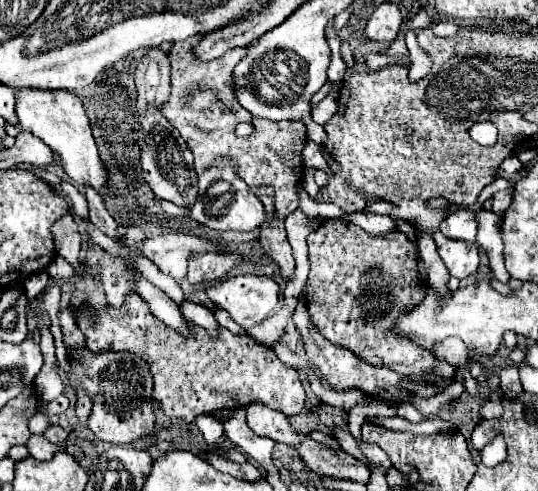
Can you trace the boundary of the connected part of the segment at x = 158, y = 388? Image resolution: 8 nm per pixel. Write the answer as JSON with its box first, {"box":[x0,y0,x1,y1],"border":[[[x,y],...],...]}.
{"box":[76,294,306,422],"border":[[[138,294],[122,308],[96,308],[96,318],[78,310],[76,318],[86,336],[86,346],[90,346],[92,352],[126,350],[142,356],[150,364],[154,374],[152,396],[166,416],[194,422],[200,414],[212,414],[222,408],[244,408],[258,402],[292,418],[304,408],[306,392],[300,374],[284,366],[272,348],[258,344],[248,334],[234,336],[226,328],[220,328],[220,336],[212,340],[204,328],[192,324],[194,336],[184,338],[154,318],[148,304]]]}

